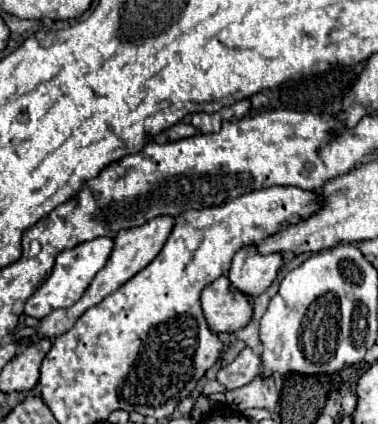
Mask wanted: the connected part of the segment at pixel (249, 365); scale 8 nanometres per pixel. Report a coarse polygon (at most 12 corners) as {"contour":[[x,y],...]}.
{"contour":[[251,349],[227,367],[217,381],[227,389],[249,385],[259,375],[259,357]]}

